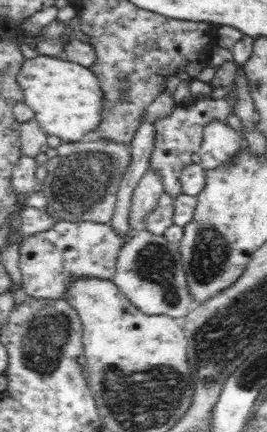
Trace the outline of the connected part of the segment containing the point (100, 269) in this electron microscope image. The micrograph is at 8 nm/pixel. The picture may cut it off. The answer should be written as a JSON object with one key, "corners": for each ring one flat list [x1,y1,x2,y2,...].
{"corners":[[60,220,50,230,24,237,19,244,21,288,32,298,66,299,70,278,104,278,113,280,119,250,125,237,110,223]]}

